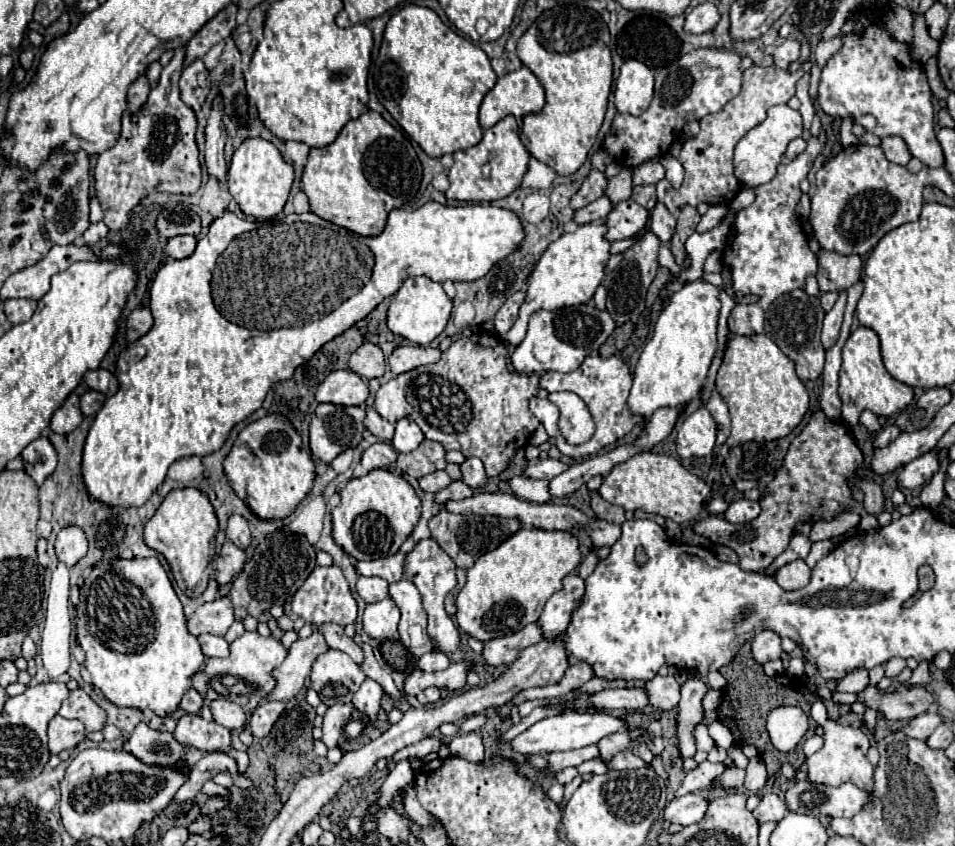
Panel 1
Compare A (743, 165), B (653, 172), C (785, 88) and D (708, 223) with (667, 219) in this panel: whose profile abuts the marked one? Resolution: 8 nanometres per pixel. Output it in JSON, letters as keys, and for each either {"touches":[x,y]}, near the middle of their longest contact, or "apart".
{"A":"apart","B":"apart","C":{"touches":[667,209]},"D":"apart"}

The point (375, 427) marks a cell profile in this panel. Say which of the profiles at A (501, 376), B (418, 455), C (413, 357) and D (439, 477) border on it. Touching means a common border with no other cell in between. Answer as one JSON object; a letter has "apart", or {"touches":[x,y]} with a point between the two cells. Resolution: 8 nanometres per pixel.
{"A":{"touches":[382,416]},"B":"apart","C":"apart","D":"apart"}

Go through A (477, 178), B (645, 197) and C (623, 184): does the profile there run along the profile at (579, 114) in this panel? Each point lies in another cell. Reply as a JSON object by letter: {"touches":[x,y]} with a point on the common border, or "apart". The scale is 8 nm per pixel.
{"A":{"touches":[522,141]},"B":"apart","C":"apart"}

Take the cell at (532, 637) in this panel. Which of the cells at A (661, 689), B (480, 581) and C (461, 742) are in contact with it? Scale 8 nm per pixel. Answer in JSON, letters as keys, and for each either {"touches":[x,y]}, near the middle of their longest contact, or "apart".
{"A":"apart","B":{"touches":[510,634]},"C":"apart"}

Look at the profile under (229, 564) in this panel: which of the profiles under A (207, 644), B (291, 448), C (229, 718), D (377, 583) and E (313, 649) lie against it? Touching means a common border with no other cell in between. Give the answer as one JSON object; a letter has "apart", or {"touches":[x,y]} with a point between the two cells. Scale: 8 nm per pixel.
{"A":"apart","B":"apart","C":"apart","D":"apart","E":"apart"}

